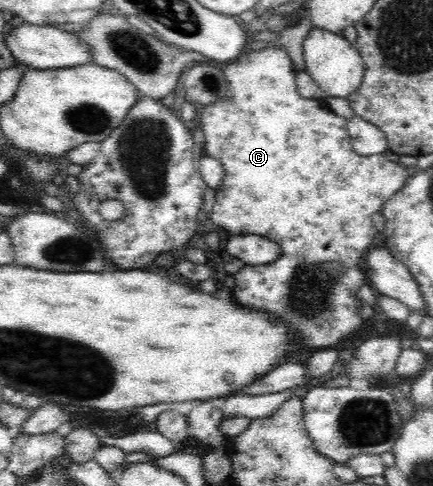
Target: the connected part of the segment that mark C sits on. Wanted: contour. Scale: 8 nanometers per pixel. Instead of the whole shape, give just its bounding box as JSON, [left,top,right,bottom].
[198,46,412,350]

